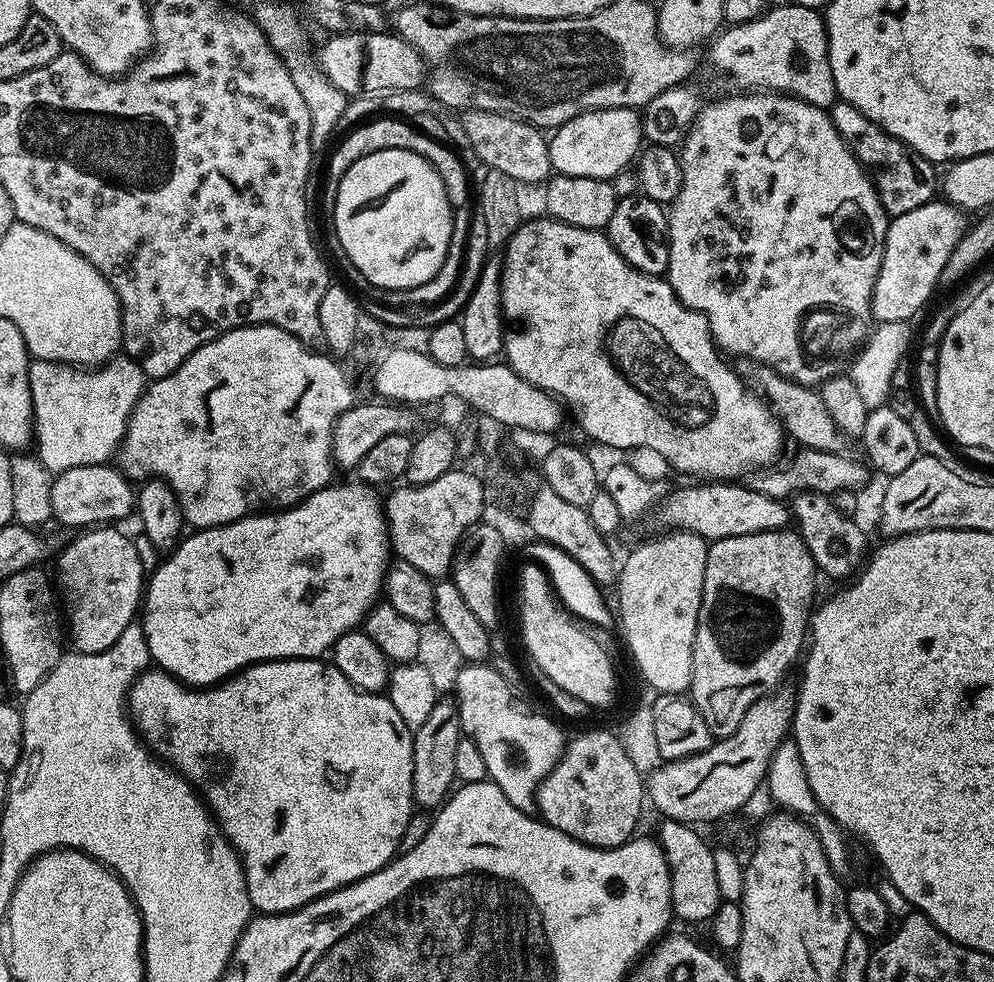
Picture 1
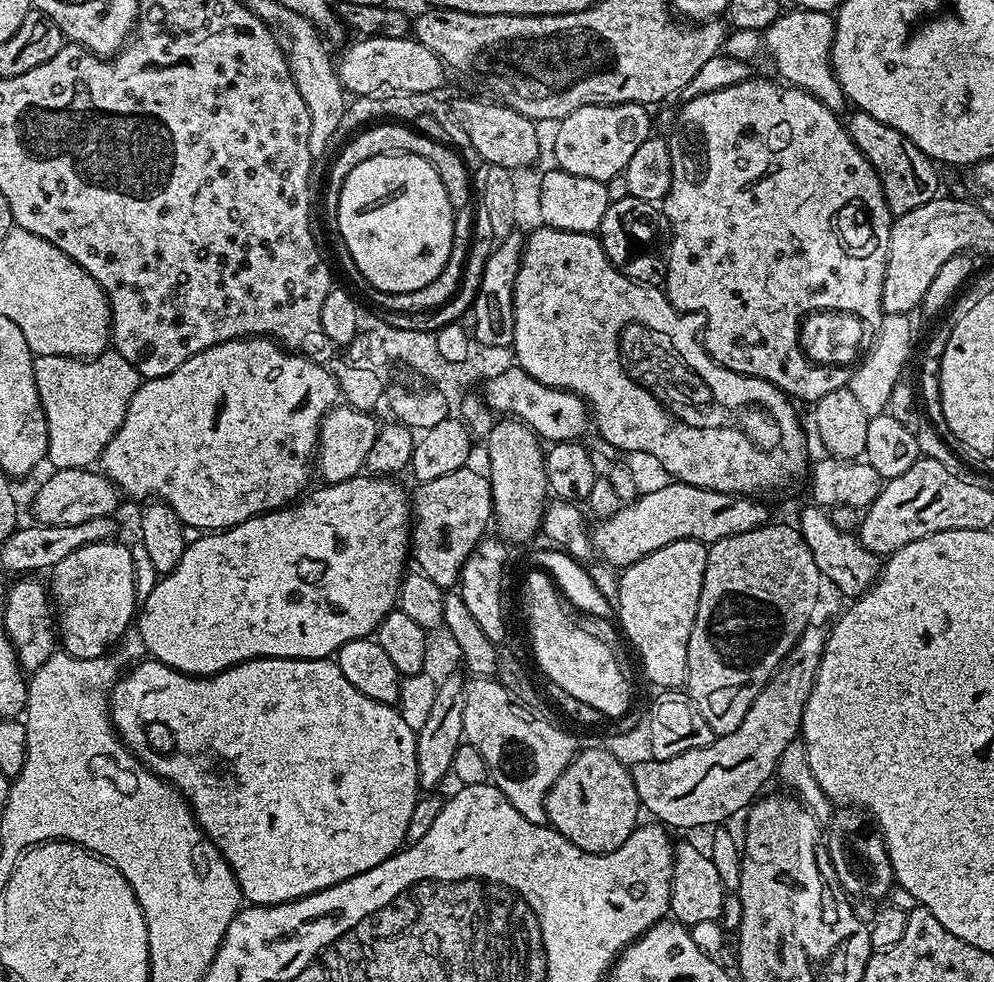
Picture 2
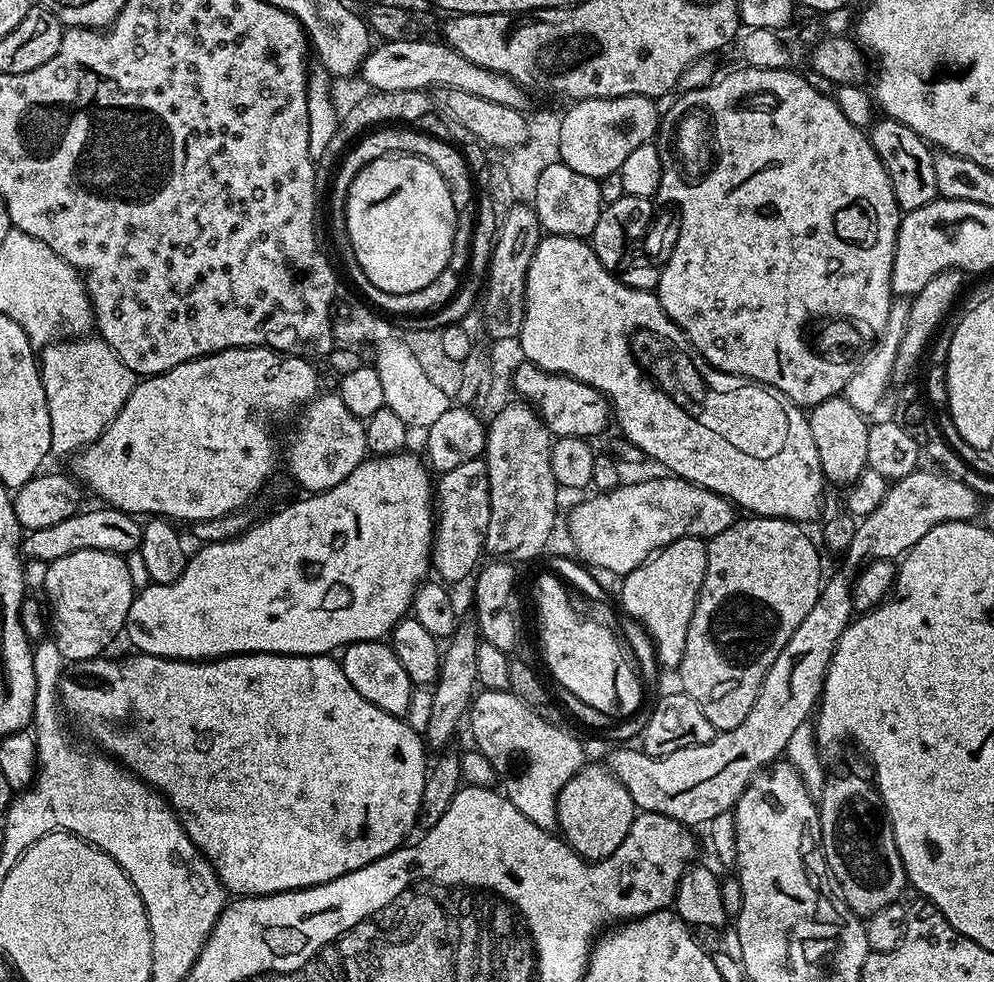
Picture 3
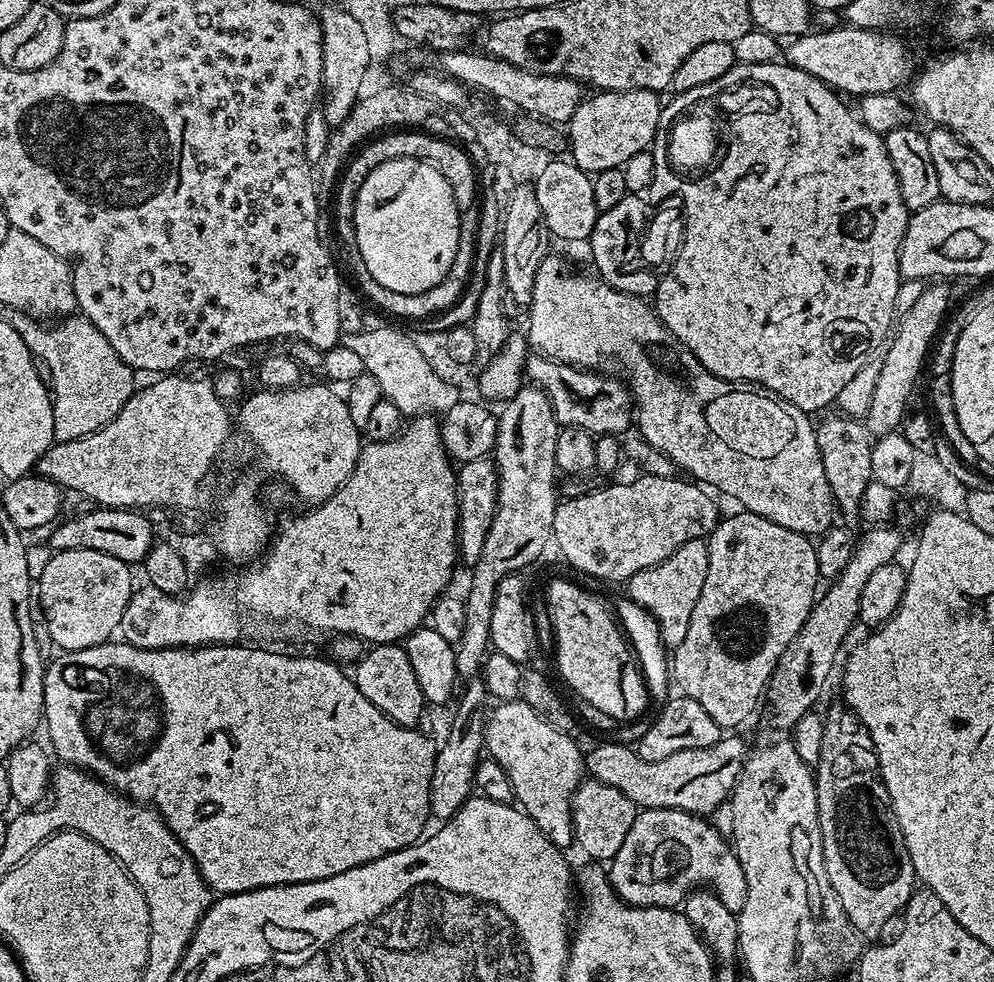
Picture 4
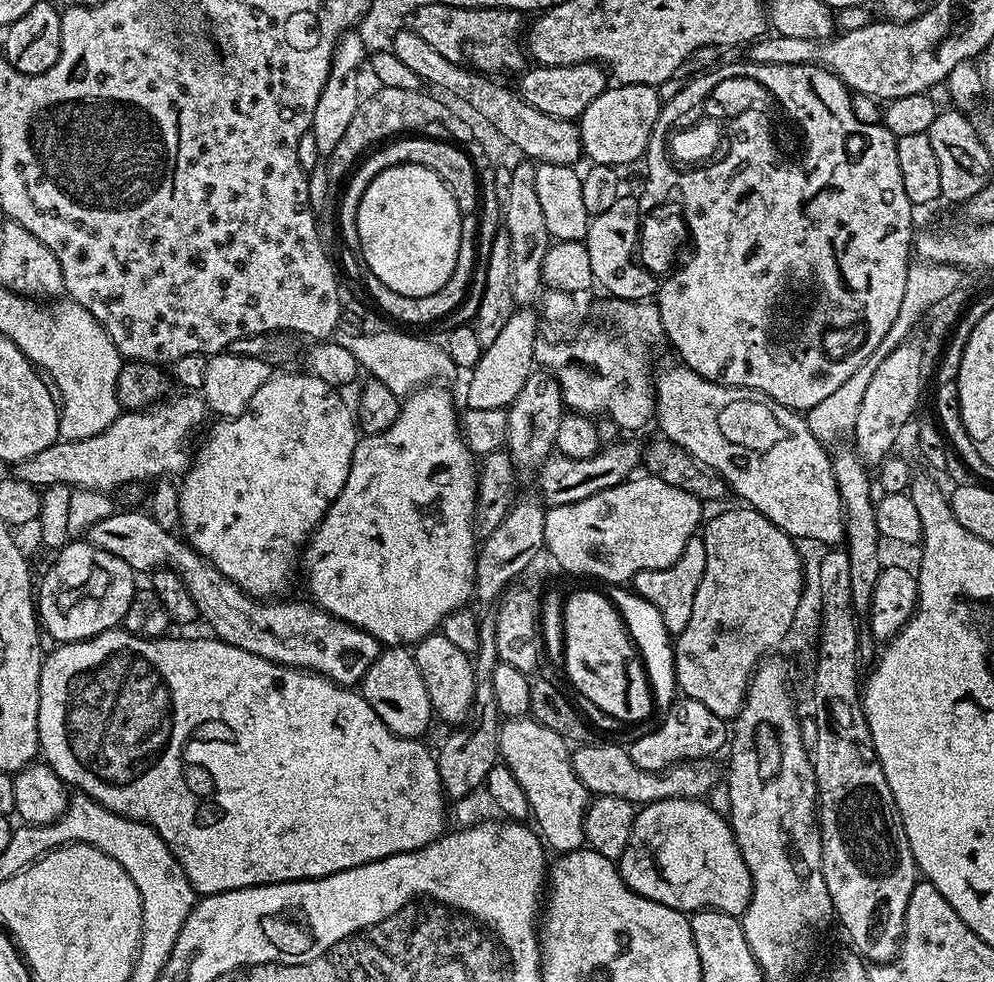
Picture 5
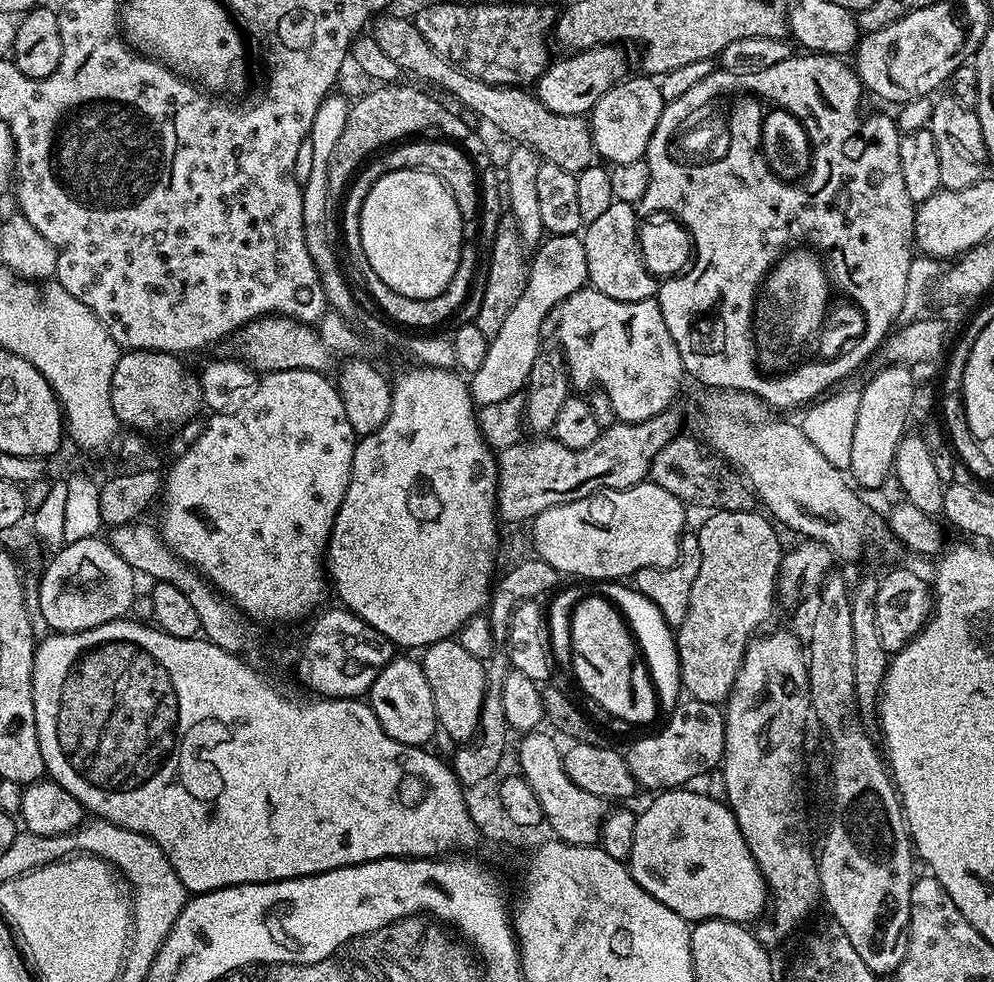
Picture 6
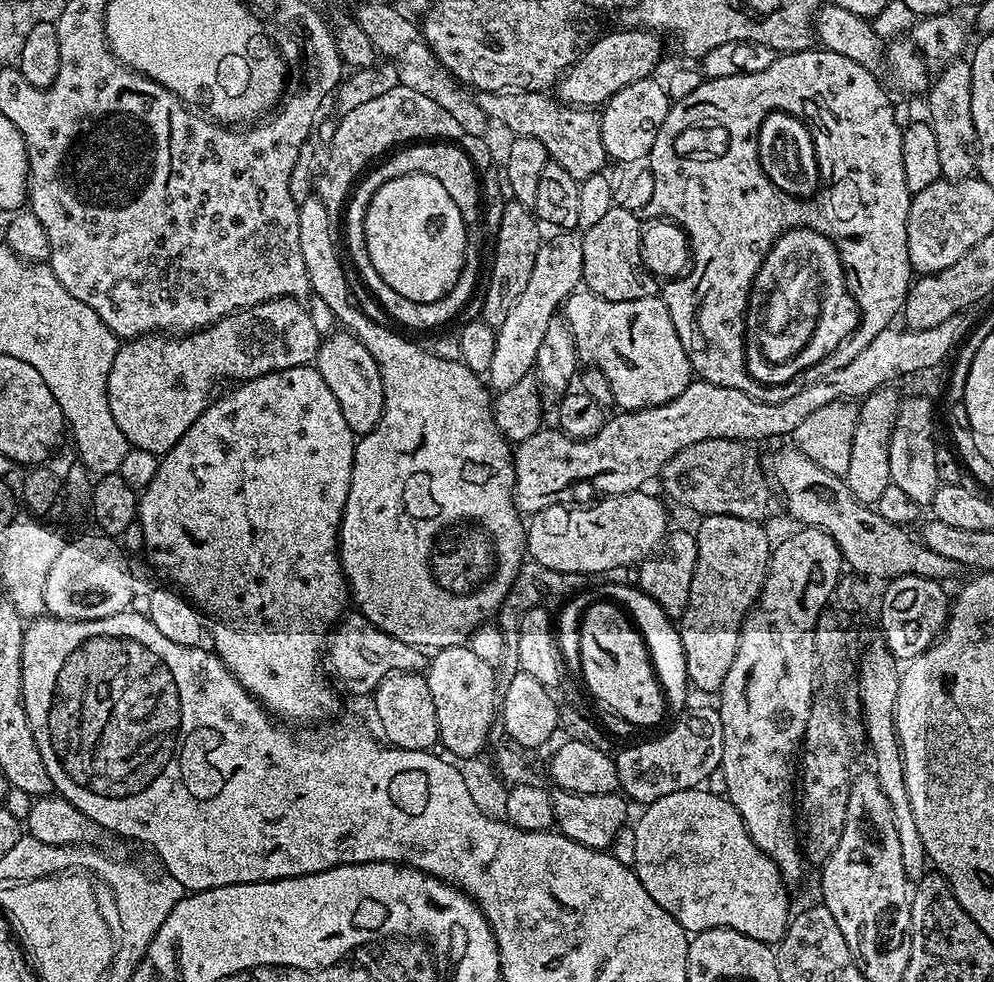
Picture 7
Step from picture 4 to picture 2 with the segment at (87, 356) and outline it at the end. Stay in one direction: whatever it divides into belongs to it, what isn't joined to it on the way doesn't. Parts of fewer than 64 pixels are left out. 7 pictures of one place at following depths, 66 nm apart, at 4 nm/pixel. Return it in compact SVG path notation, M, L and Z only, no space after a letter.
M105 350L99 356L36 356L36 385L48 431L47 463L53 469L92 468L110 438L122 426L130 398L140 389L142 377L122 354Z

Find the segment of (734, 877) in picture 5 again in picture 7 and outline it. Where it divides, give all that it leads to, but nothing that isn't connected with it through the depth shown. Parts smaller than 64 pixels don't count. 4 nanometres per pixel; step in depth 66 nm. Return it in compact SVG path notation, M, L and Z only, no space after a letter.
M703 787L678 790L674 794L666 794L666 798L658 798L641 811L644 813L640 821L634 824L636 877L642 886L646 886L650 898L654 898L654 902L658 902L658 906L672 915L689 934L711 928L729 928L750 938L758 938L758 942L763 944L775 945L783 938L789 924L789 885L775 862L758 850L742 822L742 814L734 810L727 795L719 791L704 791Z

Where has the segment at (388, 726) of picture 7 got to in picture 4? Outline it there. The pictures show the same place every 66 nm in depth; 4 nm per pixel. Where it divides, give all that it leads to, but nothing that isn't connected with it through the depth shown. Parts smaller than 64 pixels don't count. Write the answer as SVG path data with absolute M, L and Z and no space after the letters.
M399 643L369 647L354 665L354 679L358 690L370 702L374 702L374 706L378 706L386 718L404 728L416 728L419 725L426 701L422 686L418 686L418 678L414 678L414 666L410 666L410 658Z

